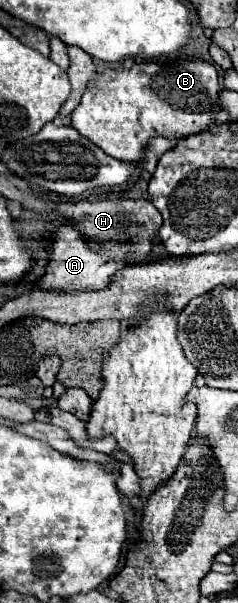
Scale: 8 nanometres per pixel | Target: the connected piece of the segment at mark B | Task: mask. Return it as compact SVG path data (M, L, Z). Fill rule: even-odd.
M186 57L166 65L144 61L136 63L130 71L108 69L92 79L70 119L72 127L106 151L106 155L138 163L144 159L148 139L156 135L168 139L172 139L172 135L180 135L182 139L208 131L214 123L214 113L220 109L218 93L218 73L208 61Z

